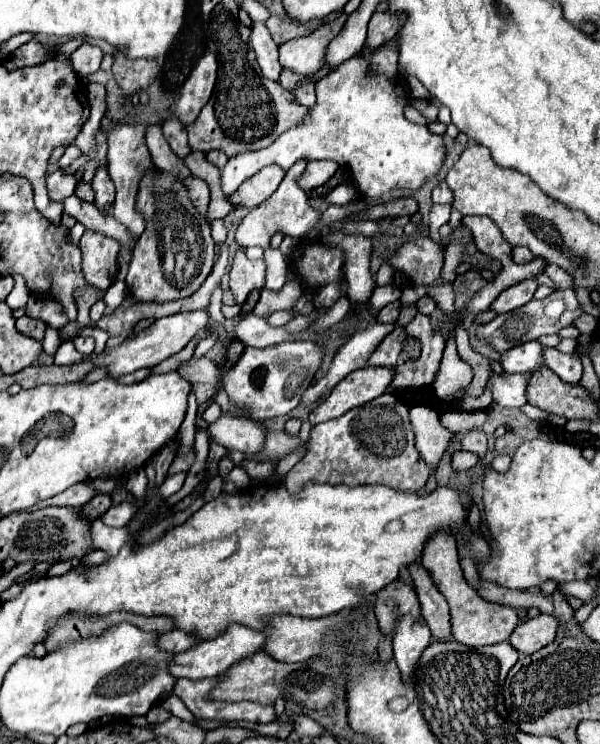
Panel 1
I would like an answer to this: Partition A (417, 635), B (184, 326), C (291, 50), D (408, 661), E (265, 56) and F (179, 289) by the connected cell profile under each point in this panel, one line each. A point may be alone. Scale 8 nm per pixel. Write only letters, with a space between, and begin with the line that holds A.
A D
B
C
E
F

